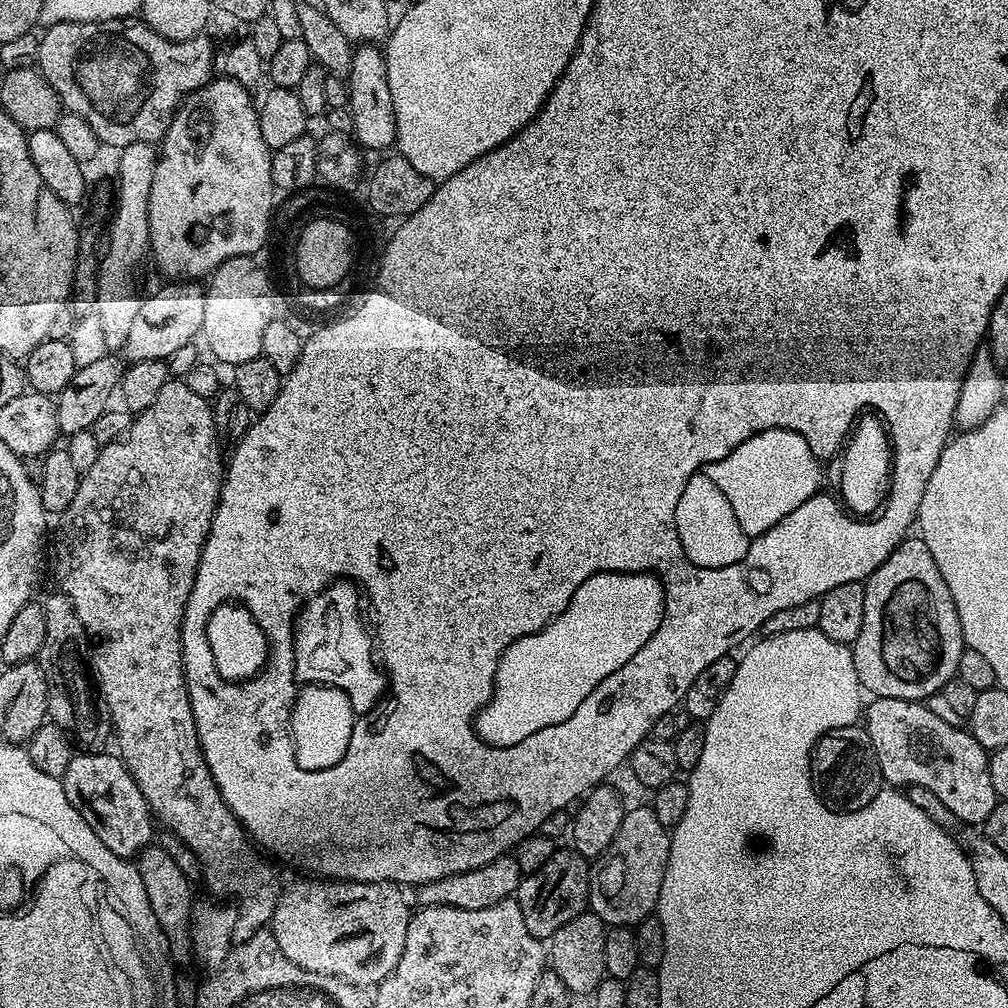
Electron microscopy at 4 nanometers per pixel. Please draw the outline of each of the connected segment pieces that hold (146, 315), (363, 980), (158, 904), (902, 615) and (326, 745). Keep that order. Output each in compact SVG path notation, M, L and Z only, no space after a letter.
M172 282L169 288L156 292L153 296L144 296L140 301L138 315L134 317L134 326L126 338L122 355L128 362L137 360L167 361L174 350L193 343L201 335L206 314L205 289L196 282Z
M308 878L312 880L300 880L290 885L285 891L281 891L281 894L277 897L275 913L272 915L270 921L270 931L278 948L282 950L282 954L286 955L286 958L290 959L290 962L294 962L296 966L300 966L303 969L310 970L312 973L326 974L327 976L334 976L340 980L346 981L348 984L353 984L359 988L370 988L378 986L385 977L389 976L393 972L394 966L397 965L398 959L402 956L402 949L406 942L406 929L409 925L409 918L412 913L411 905L408 906L408 902L405 896L402 894L403 889L394 883L384 881L380 884L366 883L364 881L320 881L316 878Z
M149 846L138 857L140 877L146 886L146 898L150 898L150 910L158 918L158 926L168 943L168 955L180 964L193 963L192 923L194 901L192 902L193 885L178 870L178 865L166 850L159 846Z
M905 538L892 551L890 558L873 570L864 584L866 594L866 614L862 614L862 630L855 644L851 645L854 670L865 693L873 692L873 697L898 698L899 700L919 700L939 693L949 680L956 676L958 658L966 647L962 626L950 586L934 562L934 554L919 538Z
M305 683L292 703L292 745L296 747L296 765L313 772L334 766L350 746L350 734L356 725L357 713L350 706L350 698L331 684Z

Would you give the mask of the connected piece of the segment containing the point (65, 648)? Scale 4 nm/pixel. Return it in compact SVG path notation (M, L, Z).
M53 590L42 600L46 614L46 642L38 657L40 669L48 683L47 719L57 724L77 745L100 750L113 735L112 721L101 701L89 661L86 659L84 627L66 593Z

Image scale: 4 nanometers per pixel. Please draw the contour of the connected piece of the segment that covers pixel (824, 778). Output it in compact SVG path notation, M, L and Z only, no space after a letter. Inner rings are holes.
M860 726L832 729L820 737L812 750L812 770L815 783L822 789L823 795L837 809L846 812L869 804L882 787L876 751L867 731Z

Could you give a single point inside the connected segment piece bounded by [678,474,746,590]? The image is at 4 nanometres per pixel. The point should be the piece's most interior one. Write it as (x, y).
(710, 532)

